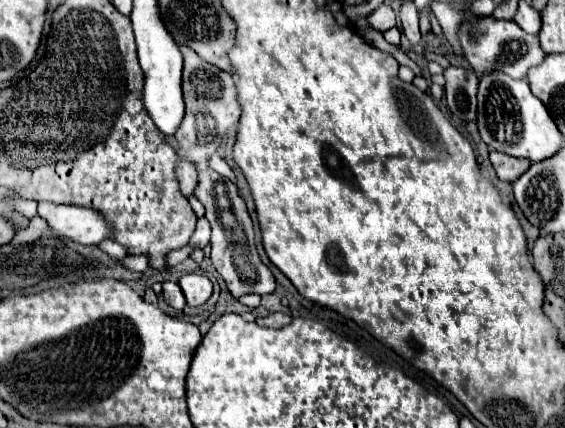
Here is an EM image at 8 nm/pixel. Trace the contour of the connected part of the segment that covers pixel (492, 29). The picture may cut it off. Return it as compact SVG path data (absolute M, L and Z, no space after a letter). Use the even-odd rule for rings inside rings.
M488 16L488 18L476 18L476 24L472 26L472 18L468 20L470 22L462 24L458 36L464 48L464 56L476 70L476 76L484 76L488 72L504 72L512 78L526 78L528 68L538 66L546 56L544 50L540 48L538 36L524 32L516 22L494 20L492 16Z

